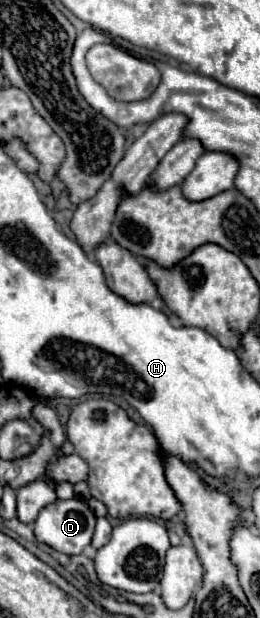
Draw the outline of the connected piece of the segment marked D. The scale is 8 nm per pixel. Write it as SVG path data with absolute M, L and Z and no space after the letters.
M71 498L71 500L57 500L49 506L45 506L33 526L33 532L37 536L39 542L63 552L63 554L81 554L85 550L85 546L89 546L93 530L95 530L95 514L89 508L87 502L79 500L79 498Z

